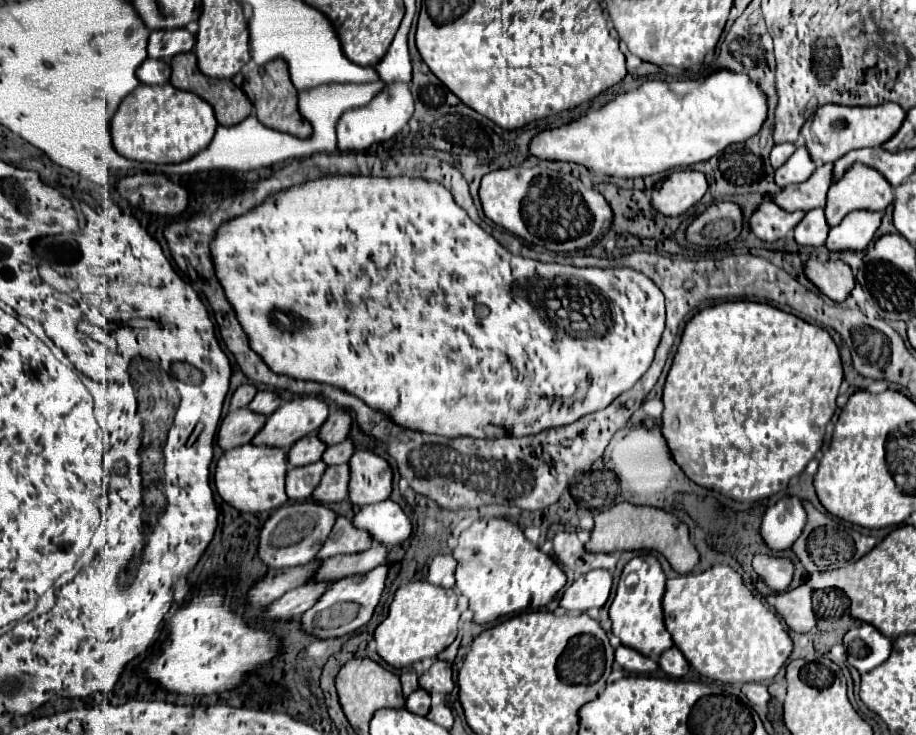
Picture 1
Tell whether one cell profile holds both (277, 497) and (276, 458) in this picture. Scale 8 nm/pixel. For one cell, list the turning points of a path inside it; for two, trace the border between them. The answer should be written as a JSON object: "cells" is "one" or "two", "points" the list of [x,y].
{"cells":"one","points":[[271,481]]}

